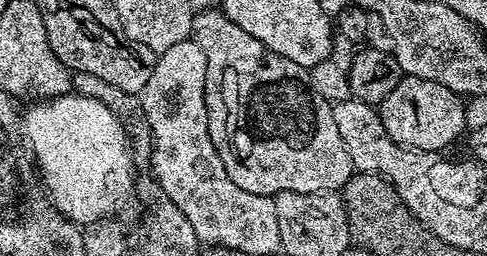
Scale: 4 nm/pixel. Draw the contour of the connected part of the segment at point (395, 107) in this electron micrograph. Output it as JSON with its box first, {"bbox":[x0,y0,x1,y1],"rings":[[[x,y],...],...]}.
{"bbox":[379,76,466,153],"rings":[[[402,76],[399,87],[387,95],[379,106],[383,127],[397,145],[407,149],[420,149],[423,153],[445,151],[465,128],[466,102],[461,94],[451,91],[434,81]]]}

